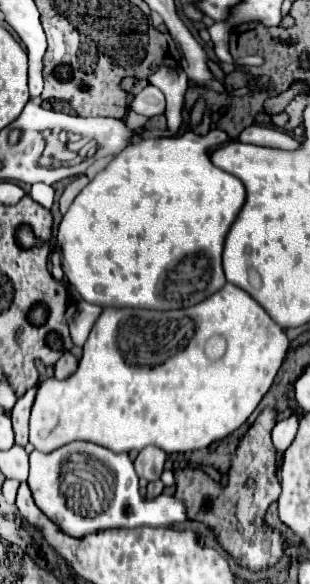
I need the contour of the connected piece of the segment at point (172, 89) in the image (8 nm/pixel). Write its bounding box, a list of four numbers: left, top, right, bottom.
[148,66,188,130]

